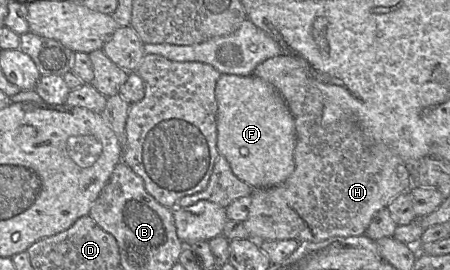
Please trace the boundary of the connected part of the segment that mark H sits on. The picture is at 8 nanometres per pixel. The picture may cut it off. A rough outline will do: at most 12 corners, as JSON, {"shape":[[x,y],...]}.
{"shape":[[303,58],[260,63],[294,118],[295,169],[254,189],[257,242],[365,235],[413,186],[343,118]]}

